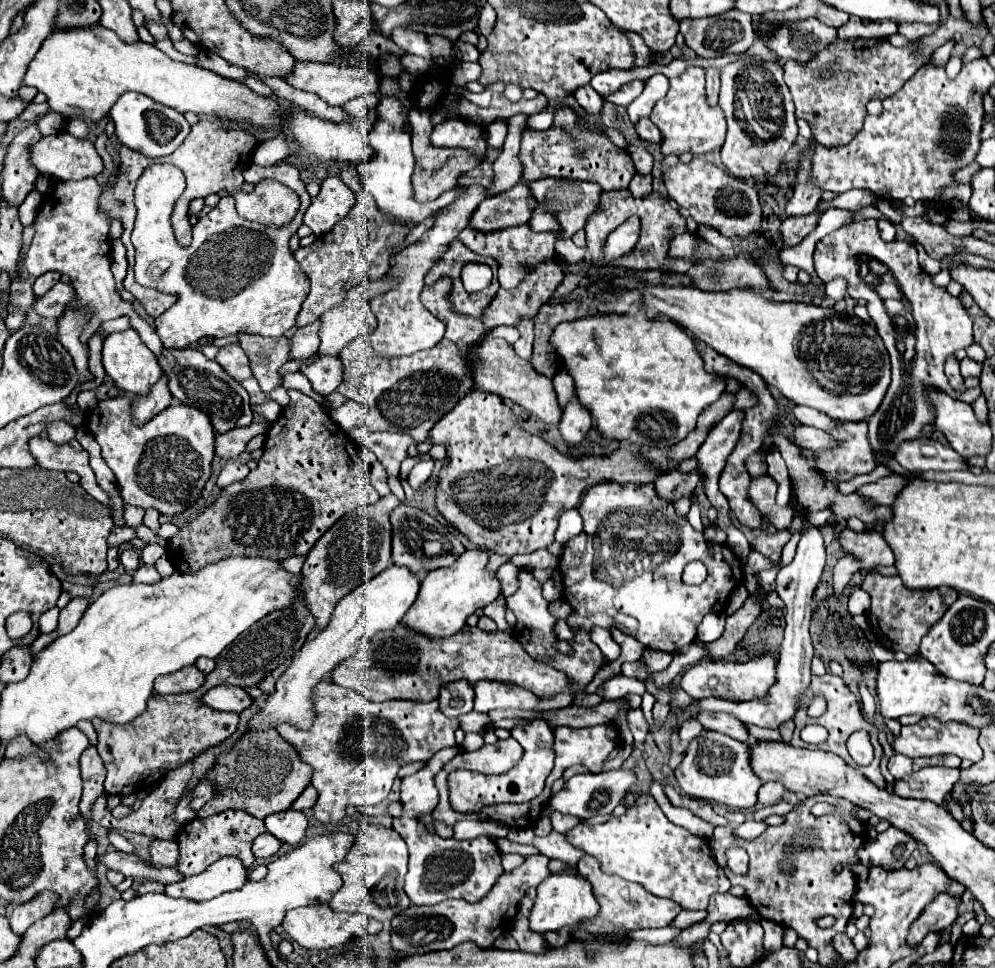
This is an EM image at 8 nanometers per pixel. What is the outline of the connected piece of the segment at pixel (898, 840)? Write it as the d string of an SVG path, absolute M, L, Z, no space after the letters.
M888 828L878 834L876 842L868 842L858 850L858 858L868 866L884 866L884 868L902 868L908 856L918 848L912 836L906 832L898 832L898 828Z

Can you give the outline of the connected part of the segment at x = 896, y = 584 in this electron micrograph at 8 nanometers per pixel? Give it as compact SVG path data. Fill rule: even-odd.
M868 572L862 590L866 590L872 598L872 608L868 612L870 628L878 640L878 644L890 648L890 650L902 650L904 654L912 656L918 652L920 640L926 636L930 626L944 616L944 612L950 608L950 604L958 598L958 592L952 588L930 590L930 592L914 592L908 590L898 576L880 576L876 572Z

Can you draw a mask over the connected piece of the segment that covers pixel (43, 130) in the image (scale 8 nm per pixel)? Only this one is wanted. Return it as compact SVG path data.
M48 112L48 114L42 116L36 124L38 124L38 128L40 128L40 134L42 134L42 136L48 136L48 134L56 134L56 132L62 130L64 118L58 116L56 112Z

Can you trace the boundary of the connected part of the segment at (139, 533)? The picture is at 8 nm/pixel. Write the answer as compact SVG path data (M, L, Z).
M140 524L140 526L138 526L138 530L136 530L136 538L144 540L146 544L160 544L160 546L166 546L166 544L168 544L168 540L158 538L158 536L156 536L150 528L146 528L144 524Z

